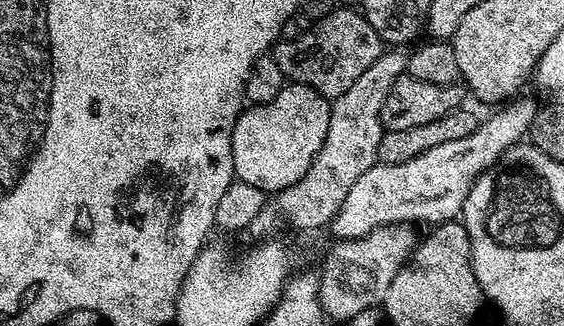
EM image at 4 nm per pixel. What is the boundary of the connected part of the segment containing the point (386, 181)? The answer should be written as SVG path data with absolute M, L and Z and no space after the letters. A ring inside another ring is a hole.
M519 99L504 103L495 110L500 112L493 113L484 124L482 121L475 132L465 138L433 146L433 150L425 150L425 154L404 164L377 162L365 170L354 184L355 192L349 190L351 200L345 198L341 206L340 212L347 212L347 216L333 221L336 237L362 238L374 228L385 227L383 220L391 224L391 216L443 216L443 212L447 212L449 222L454 221L462 213L463 203L475 181L530 133L537 104Z

